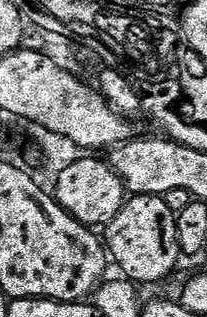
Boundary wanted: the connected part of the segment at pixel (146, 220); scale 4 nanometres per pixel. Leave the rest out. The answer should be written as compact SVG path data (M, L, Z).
M132 195L127 198L122 207L122 211L118 211L118 215L114 215L112 222L106 226L106 249L110 254L111 260L121 269L119 271L125 278L131 282L139 283L141 286L147 287L155 281L164 281L176 269L176 264L182 261L180 244L178 243L178 227L176 226L176 213L164 201L160 195Z

